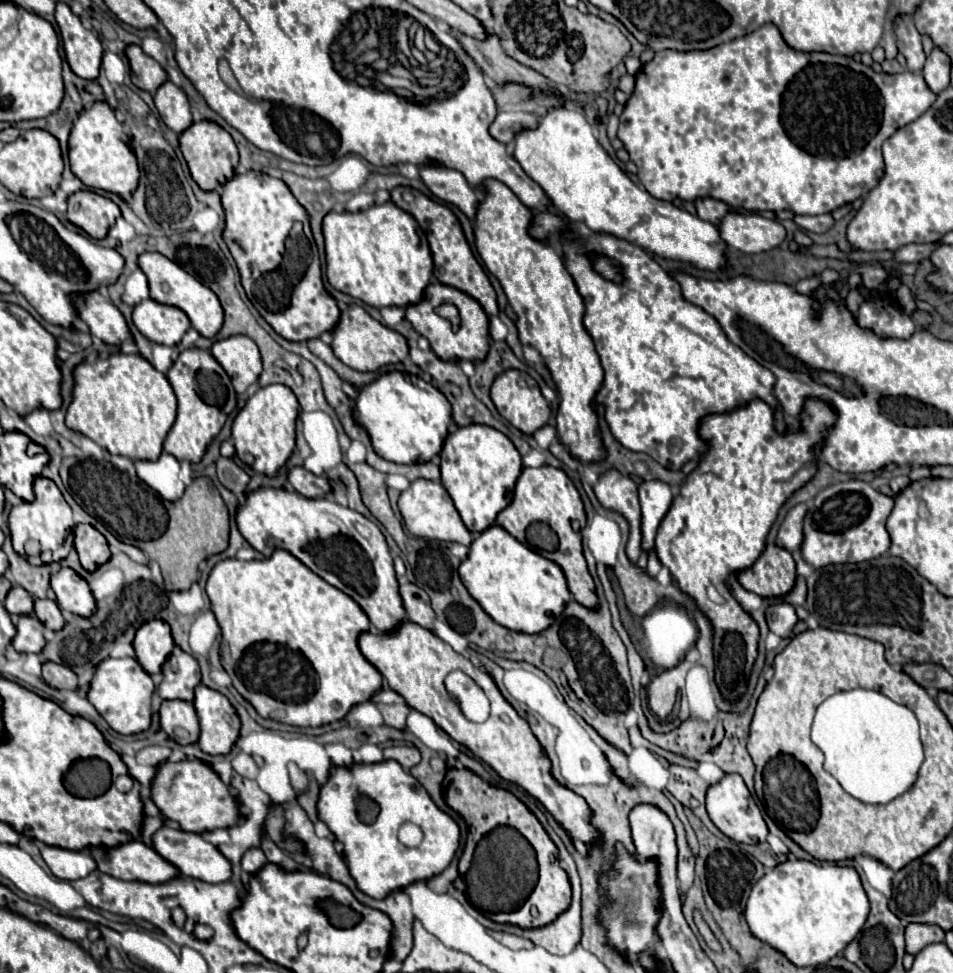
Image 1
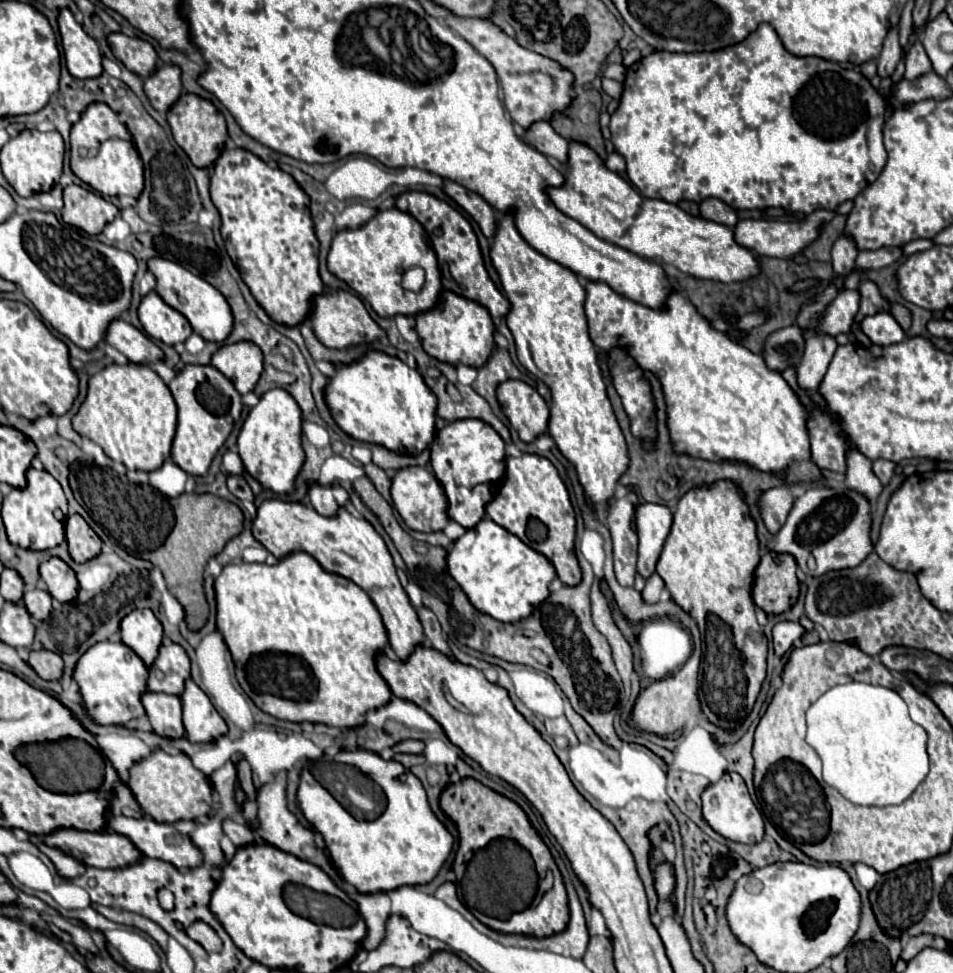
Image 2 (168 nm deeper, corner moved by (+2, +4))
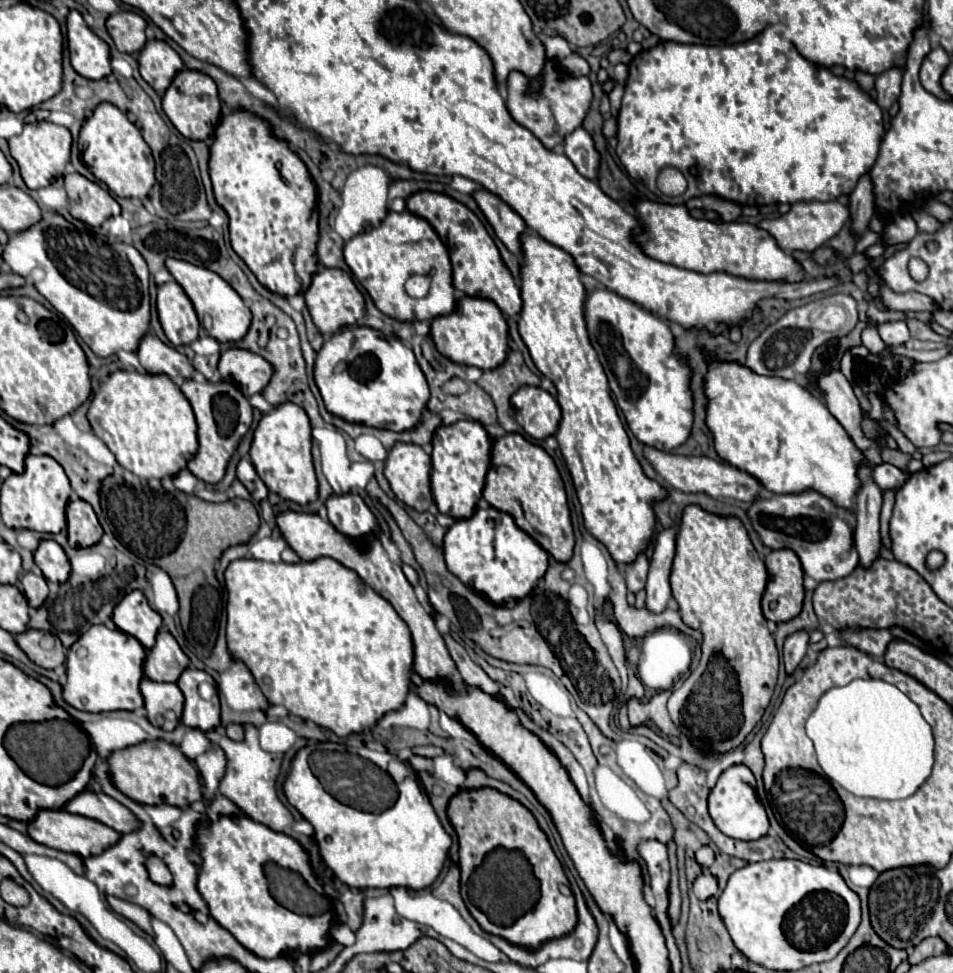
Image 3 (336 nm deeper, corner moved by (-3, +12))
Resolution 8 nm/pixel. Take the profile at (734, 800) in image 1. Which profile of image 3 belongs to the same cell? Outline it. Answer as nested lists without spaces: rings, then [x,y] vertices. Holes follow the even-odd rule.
[[[743,764],[725,770],[709,794],[709,814],[715,826],[735,840],[759,840],[769,830],[769,818],[755,792],[755,776]]]

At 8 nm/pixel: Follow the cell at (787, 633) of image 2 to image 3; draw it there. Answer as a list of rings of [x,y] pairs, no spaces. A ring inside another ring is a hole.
[[[795,632],[785,640],[785,648],[783,648],[783,660],[785,660],[785,670],[787,674],[793,674],[793,670],[799,666],[801,658],[805,656],[809,644],[809,634],[803,632]]]

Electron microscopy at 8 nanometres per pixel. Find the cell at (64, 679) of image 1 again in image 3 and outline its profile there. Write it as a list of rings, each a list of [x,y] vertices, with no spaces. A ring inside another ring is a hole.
[[[27,628],[27,632],[15,636],[15,642],[29,656],[29,660],[41,668],[57,668],[65,662],[63,644],[55,634]]]

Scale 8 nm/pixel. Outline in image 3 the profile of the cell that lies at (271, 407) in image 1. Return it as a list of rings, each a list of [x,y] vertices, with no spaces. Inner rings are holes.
[[[291,402],[281,404],[273,408],[271,414],[265,414],[259,420],[249,456],[253,460],[259,478],[271,492],[299,506],[317,500],[319,488],[311,460],[311,424],[303,408],[299,408],[297,404]]]

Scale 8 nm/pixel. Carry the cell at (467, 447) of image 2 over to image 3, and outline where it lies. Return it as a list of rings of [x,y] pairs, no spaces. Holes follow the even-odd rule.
[[[457,420],[455,424],[439,426],[435,430],[431,454],[431,492],[441,514],[451,514],[457,520],[473,514],[485,486],[491,442],[491,436],[475,420]]]

